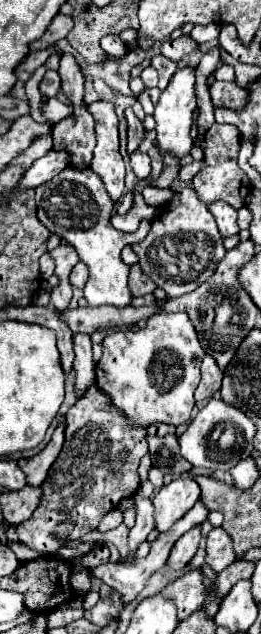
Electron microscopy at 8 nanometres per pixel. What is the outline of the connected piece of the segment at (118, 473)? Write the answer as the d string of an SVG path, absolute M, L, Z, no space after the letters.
M96 386L68 410L64 448L42 482L42 498L32 518L16 526L20 542L44 556L54 554L62 542L80 540L86 532L96 530L104 514L120 500L134 496L140 486L138 464L148 454L146 430L128 426Z

